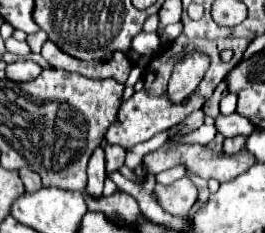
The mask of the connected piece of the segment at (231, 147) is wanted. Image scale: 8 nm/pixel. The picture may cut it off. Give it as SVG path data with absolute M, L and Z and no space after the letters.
M237 135L237 137L225 139L223 151L225 151L225 153L239 153L239 151L245 149L245 143L247 143L247 137L245 137L245 135Z

